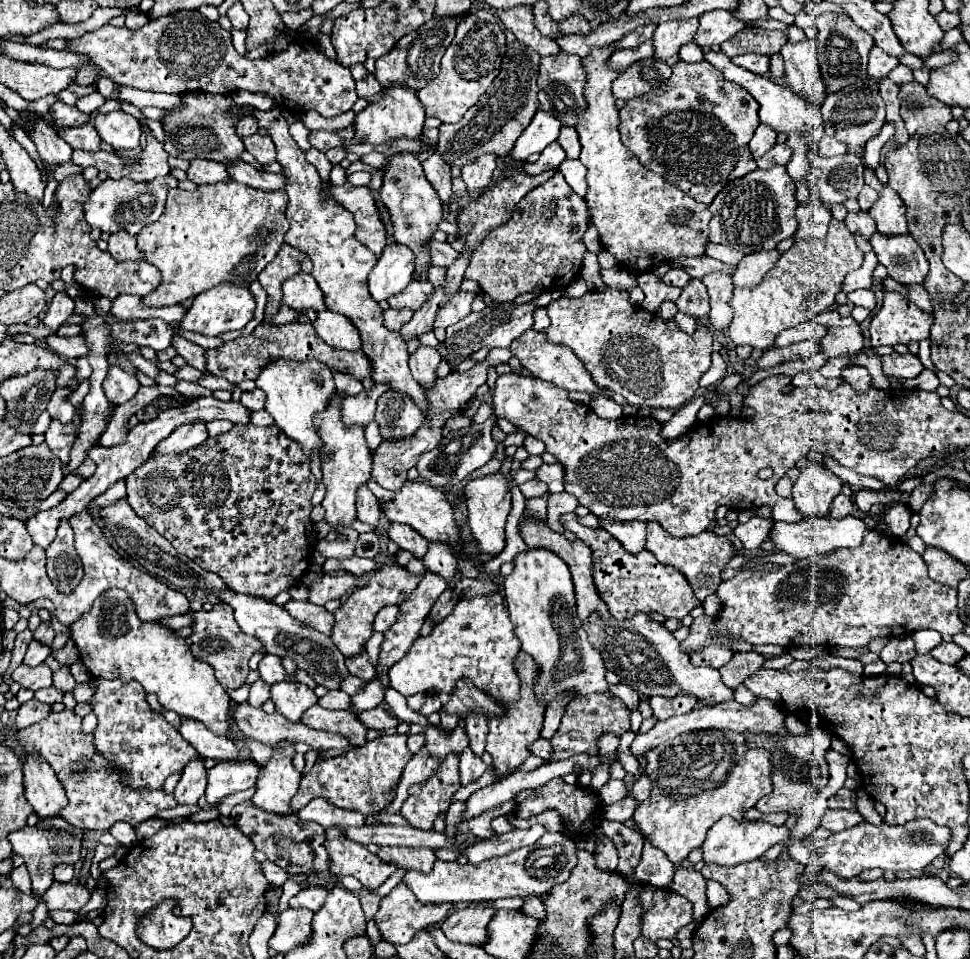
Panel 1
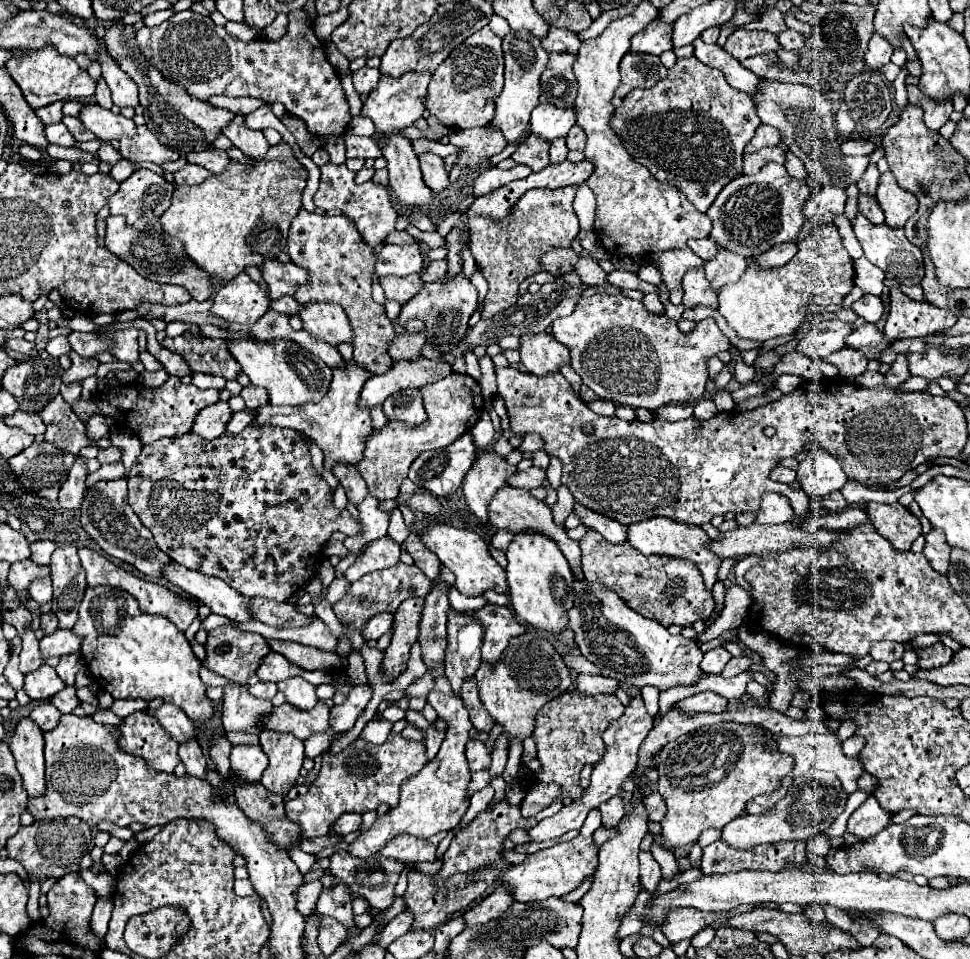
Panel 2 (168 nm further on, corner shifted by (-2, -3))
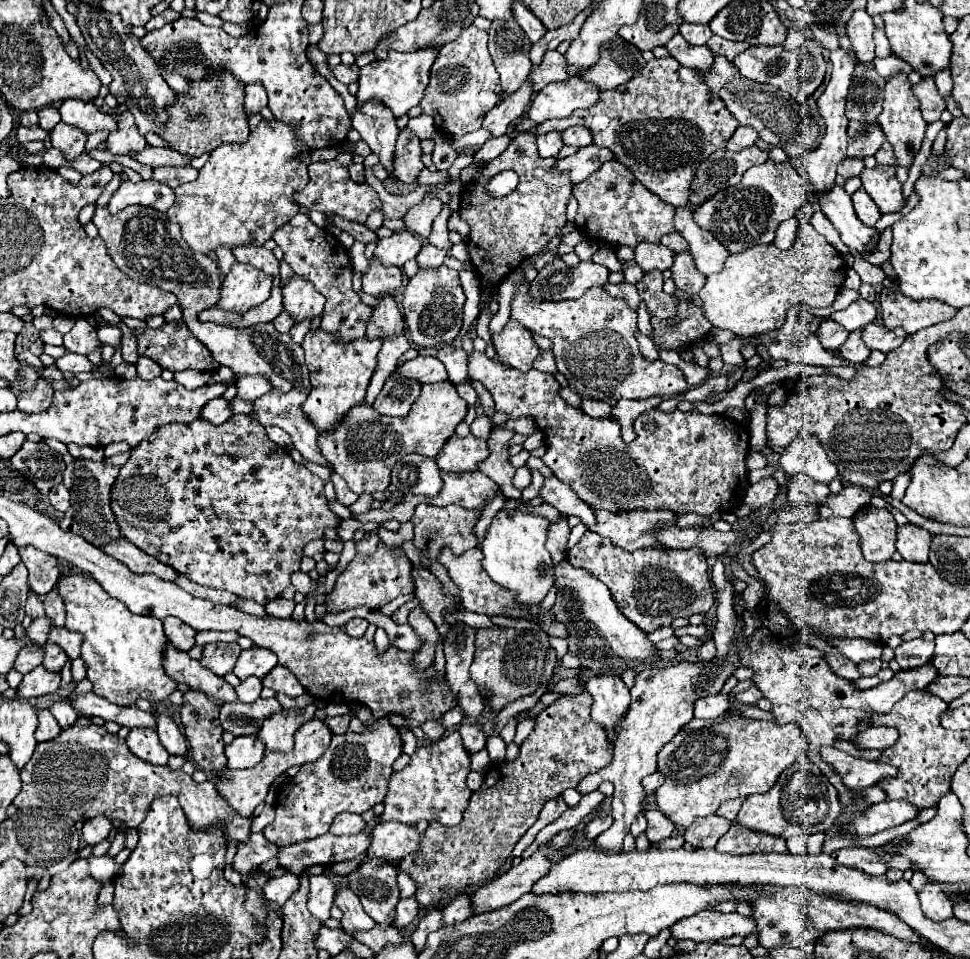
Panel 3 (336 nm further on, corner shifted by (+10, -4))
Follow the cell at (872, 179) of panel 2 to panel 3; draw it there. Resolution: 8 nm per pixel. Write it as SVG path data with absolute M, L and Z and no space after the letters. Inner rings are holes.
M844 158L838 164L838 174L848 180L848 178L854 178L854 176L862 176L864 168L866 166L864 166L864 162L860 158Z

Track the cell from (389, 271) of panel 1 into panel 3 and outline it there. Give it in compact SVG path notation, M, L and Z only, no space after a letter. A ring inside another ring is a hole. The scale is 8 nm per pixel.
M408 230L394 232L390 238L380 238L374 258L384 266L402 268L408 260L412 260L420 252L420 238Z

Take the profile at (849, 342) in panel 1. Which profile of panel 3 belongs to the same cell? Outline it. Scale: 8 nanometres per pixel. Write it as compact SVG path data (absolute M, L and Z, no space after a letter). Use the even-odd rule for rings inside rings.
M872 322L862 328L862 336L864 336L864 344L868 344L870 350L880 350L886 354L886 352L898 348L906 340L908 334L902 328L886 330L884 326Z

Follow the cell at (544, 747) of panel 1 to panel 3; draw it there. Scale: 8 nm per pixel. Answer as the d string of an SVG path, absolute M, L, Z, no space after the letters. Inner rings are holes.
M528 718L528 720L524 720L524 722L520 722L518 726L516 726L516 736L514 736L514 744L522 744L524 740L526 740L526 736L532 732L532 726L534 726L534 720L532 718Z

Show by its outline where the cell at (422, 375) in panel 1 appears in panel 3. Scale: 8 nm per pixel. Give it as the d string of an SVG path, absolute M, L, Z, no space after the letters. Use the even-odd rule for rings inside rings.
M384 296L380 306L374 308L374 314L370 318L366 338L376 340L376 338L390 338L390 336L400 336L406 330L404 316L392 296Z

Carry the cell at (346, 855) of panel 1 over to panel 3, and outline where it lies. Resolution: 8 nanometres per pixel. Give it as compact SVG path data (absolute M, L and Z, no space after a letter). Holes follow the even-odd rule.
M364 858L348 876L348 888L360 898L368 916L378 924L392 924L394 910L400 900L400 890L396 886L394 864L382 858Z

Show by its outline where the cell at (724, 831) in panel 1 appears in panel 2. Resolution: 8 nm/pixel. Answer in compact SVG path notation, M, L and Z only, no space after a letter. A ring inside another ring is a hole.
M812 775L794 777L792 787L788 787L788 793L776 807L762 815L742 815L734 821L730 821L722 829L722 841L726 841L730 847L746 849L756 847L762 843L778 843L778 841L806 841L812 835L824 833L834 819L846 809L848 793L842 789L840 781L834 775L826 775L824 781L814 779Z

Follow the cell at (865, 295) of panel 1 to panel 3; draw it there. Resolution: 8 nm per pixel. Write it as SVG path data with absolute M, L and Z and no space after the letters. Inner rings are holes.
M858 298L846 310L832 312L830 318L836 320L838 324L842 324L848 332L854 332L854 330L864 328L866 324L870 324L876 318L876 308L874 308L872 302L868 302L864 298Z

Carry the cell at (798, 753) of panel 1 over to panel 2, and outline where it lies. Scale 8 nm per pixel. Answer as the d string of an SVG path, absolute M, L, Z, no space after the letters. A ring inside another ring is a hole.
M786 777L786 779L782 781L782 787L780 787L776 793L772 793L772 795L762 795L762 797L756 797L756 799L748 801L746 813L758 815L758 813L764 813L764 811L772 809L772 805L774 805L778 799L782 799L782 797L786 795L786 789L788 789L790 785L792 785L792 777Z

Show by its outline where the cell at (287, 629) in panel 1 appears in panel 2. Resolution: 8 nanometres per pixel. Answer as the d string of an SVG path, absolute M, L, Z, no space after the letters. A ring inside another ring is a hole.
M168 563L166 567L162 567L162 577L172 585L180 587L182 591L200 599L212 609L212 613L224 615L234 621L252 619L248 611L248 597L240 595L238 591L232 591L232 587L228 587L218 577L202 575L200 571L186 569L178 563Z

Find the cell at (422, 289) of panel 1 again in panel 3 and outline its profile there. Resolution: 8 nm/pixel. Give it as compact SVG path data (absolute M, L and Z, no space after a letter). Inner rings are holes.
M376 258L370 262L370 270L362 276L362 290L376 298L388 296L392 290L402 286L404 272L400 268L384 268Z

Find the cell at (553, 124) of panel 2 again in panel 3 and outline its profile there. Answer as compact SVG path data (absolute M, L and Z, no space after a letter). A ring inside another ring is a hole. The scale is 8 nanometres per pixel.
M566 80L560 84L548 84L530 102L526 116L540 124L550 118L566 118L574 110L592 108L600 102L600 90L594 84L580 80Z

